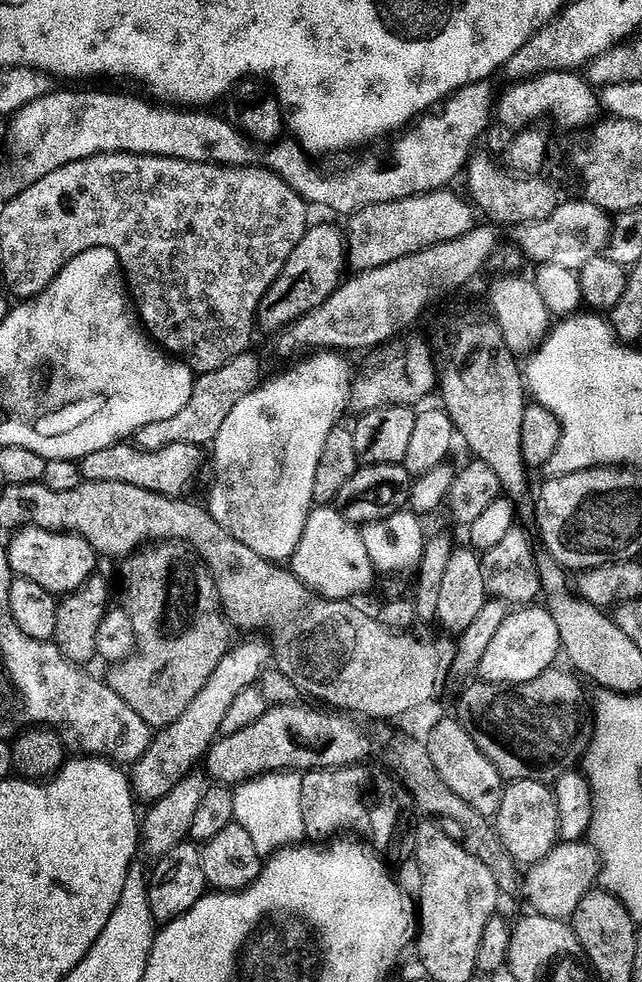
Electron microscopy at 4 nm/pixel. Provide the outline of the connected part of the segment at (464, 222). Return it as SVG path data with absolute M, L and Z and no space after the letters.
M452 190L428 192L425 196L411 196L398 202L386 202L385 204L372 204L368 208L361 208L347 221L348 240L346 236L346 261L353 268L353 273L368 272L376 267L386 266L395 259L406 258L416 252L438 246L440 243L448 243L466 235L467 232L477 227L478 216L473 205L463 195L455 196Z

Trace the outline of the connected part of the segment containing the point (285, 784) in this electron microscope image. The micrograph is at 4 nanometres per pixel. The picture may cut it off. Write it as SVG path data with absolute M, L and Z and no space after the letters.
M297 771L265 773L239 785L231 797L233 821L249 830L257 845L265 846L272 836L275 847L299 843L307 837L302 810L303 775Z

